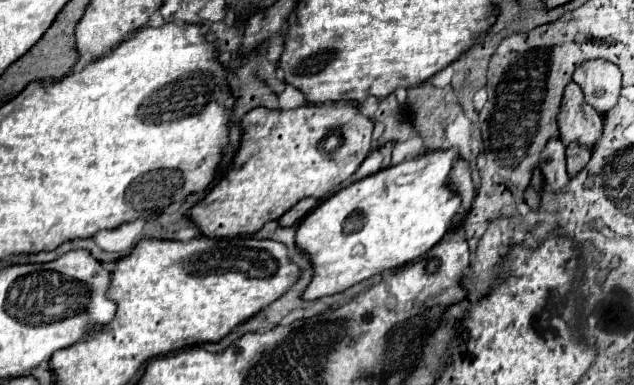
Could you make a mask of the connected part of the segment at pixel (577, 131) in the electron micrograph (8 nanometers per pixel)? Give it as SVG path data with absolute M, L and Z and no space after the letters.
M569 82L569 86L565 86L557 120L565 146L569 146L569 142L579 142L581 146L593 148L601 138L603 118L597 114L597 110L593 110L593 106L585 102L583 92L575 82Z

